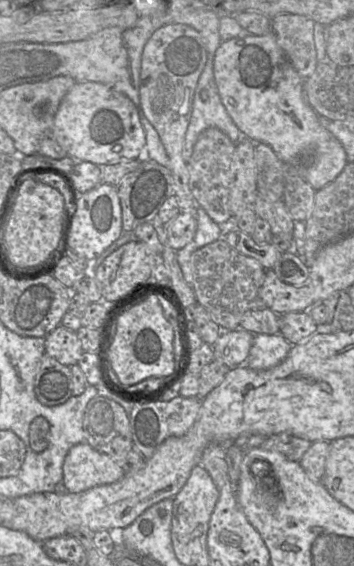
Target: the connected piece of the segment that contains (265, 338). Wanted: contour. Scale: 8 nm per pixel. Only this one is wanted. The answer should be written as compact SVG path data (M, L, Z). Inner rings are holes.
M280 333L254 334L253 344L246 360L253 370L267 370L282 362L290 352L292 344Z

